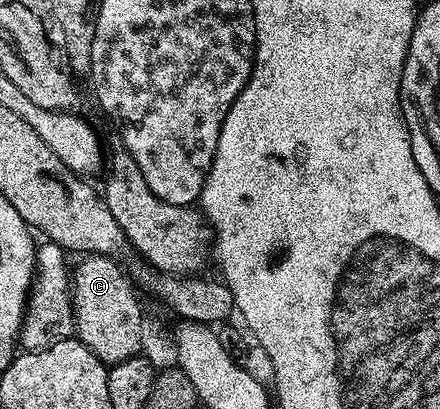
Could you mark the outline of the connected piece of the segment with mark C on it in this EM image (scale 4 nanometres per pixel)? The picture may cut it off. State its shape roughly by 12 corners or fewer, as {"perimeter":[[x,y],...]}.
{"perimeter":[[90,254],[70,274],[75,337],[108,366],[141,353],[141,295]]}

